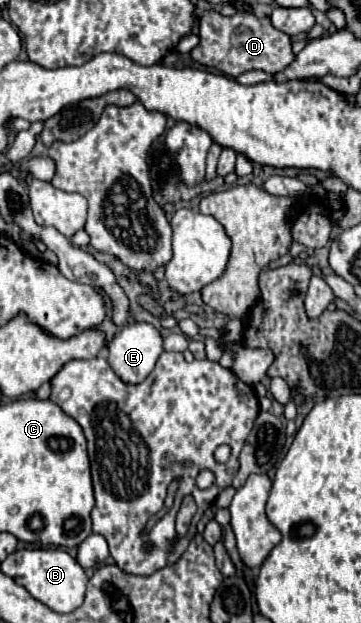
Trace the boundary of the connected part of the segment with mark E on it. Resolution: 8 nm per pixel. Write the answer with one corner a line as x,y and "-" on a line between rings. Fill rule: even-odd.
147,322
123,326
107,346
113,372
129,384
143,382
163,352
163,336

